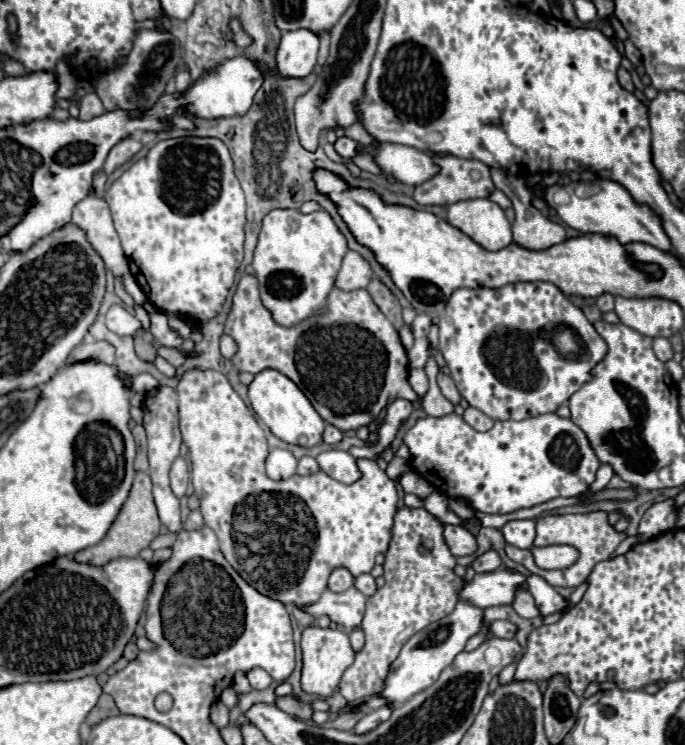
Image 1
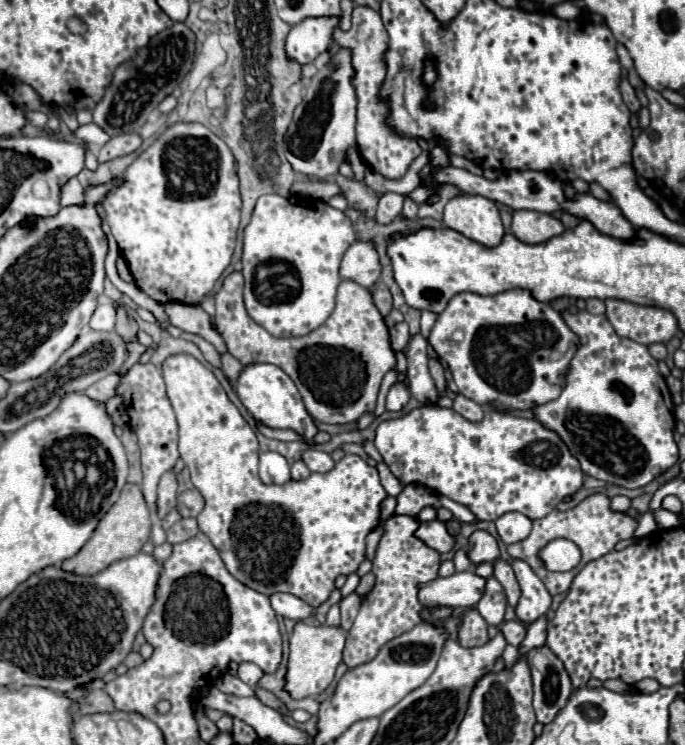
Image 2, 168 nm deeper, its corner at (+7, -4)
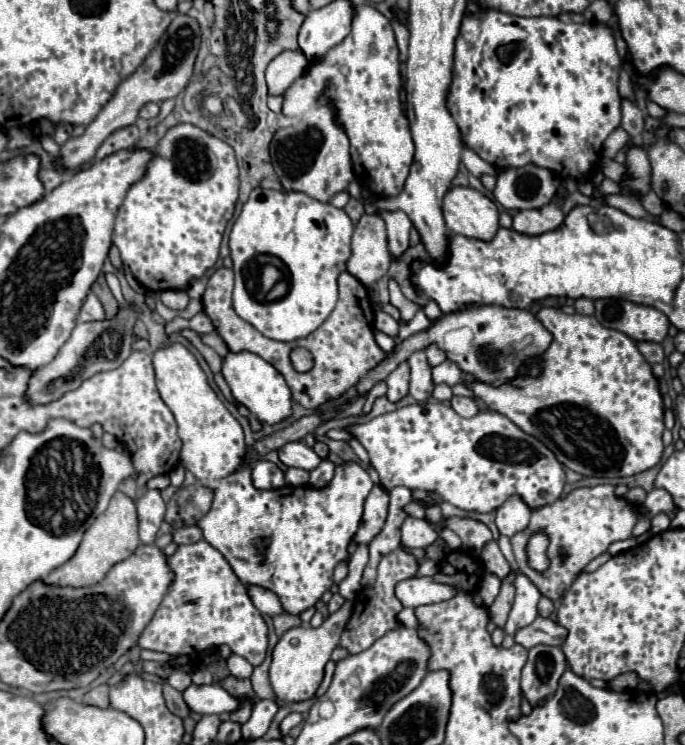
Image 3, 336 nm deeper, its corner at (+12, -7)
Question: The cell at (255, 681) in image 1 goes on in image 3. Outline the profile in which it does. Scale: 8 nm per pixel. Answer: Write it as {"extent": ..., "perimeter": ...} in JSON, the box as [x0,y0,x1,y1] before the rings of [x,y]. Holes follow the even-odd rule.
{"extent":[228,654,252,680],"perimeter":[[[232,654],[230,658],[228,658],[228,670],[230,670],[230,674],[234,676],[234,678],[238,678],[238,680],[246,680],[246,678],[250,678],[252,676],[252,664],[248,664],[242,656],[236,656],[236,654]]]}

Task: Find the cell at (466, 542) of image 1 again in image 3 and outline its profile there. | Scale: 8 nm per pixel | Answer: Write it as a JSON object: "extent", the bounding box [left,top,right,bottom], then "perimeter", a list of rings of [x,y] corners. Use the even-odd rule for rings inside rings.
{"extent":[402,516,438,548],"perimeter":[[[408,516],[402,524],[402,546],[406,548],[428,548],[438,540],[438,532],[428,520],[418,520]]]}

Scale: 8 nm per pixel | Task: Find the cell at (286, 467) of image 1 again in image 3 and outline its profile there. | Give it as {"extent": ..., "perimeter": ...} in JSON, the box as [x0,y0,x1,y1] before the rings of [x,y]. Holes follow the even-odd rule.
{"extent":[252,460,284,490],"perimeter":[[[258,460],[252,466],[252,482],[256,488],[270,490],[270,488],[282,488],[284,486],[284,472],[268,460]]]}

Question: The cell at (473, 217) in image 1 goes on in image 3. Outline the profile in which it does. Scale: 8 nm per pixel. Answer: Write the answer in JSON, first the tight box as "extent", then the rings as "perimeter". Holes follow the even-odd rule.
{"extent":[442,188,500,242],"perimeter":[[[450,188],[444,196],[442,212],[450,234],[462,234],[488,242],[500,228],[496,204],[474,188]]]}

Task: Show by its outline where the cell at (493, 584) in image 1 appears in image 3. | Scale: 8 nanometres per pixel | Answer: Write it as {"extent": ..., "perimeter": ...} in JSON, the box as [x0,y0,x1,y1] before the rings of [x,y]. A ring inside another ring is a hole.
{"extent":[396,578,458,608],"perimeter":[[[410,578],[396,586],[396,596],[404,606],[418,608],[426,604],[438,604],[458,594],[450,584],[440,584],[432,578]]]}

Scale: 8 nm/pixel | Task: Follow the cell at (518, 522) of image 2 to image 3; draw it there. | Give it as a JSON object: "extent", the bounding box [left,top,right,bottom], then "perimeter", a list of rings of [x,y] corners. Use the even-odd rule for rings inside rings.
{"extent":[496,496,530,538],"perimeter":[[[512,496],[496,510],[496,526],[502,536],[512,538],[516,532],[522,532],[528,526],[530,514],[530,508],[518,496]]]}

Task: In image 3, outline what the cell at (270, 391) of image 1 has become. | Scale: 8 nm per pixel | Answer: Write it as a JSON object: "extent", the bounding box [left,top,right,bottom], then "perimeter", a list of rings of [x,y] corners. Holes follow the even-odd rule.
{"extent":[222,352,292,424],"perimeter":[[[228,352],[228,356],[222,360],[222,376],[228,382],[232,396],[250,410],[260,422],[264,424],[278,424],[292,416],[292,392],[282,378],[282,374],[268,362],[264,362],[260,356],[252,352]]]}

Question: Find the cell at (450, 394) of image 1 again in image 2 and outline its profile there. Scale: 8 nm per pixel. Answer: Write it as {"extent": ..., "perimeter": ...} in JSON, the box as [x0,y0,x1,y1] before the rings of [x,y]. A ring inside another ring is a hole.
{"extent":[429,359,445,395],"perimeter":[[[429,359],[429,369],[431,369],[431,375],[435,379],[435,385],[439,389],[439,395],[445,395],[445,371],[443,371],[443,365],[439,359]]]}

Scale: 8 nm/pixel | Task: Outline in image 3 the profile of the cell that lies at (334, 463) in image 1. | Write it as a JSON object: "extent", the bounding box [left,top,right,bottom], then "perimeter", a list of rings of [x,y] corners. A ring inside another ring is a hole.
{"extent":[278,442,322,472],"perimeter":[[[288,442],[288,444],[284,444],[278,450],[278,456],[286,466],[302,468],[302,470],[308,470],[308,472],[314,470],[322,462],[322,458],[310,446],[306,446],[304,442]]]}

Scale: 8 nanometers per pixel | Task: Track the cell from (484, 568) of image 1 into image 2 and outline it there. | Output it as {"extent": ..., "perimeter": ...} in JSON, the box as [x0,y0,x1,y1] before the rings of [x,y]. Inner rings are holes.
{"extent":[467,531,499,565],"perimeter":[[[473,531],[473,535],[469,537],[467,555],[473,565],[483,563],[483,561],[493,563],[499,557],[499,545],[497,545],[495,537],[489,535],[487,531]]]}

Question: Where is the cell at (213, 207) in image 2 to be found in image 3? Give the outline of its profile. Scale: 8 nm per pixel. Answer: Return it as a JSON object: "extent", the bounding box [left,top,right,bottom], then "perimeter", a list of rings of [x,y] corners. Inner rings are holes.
{"extent":[112,124,238,292],"perimeter":[[[194,124],[172,126],[152,152],[146,174],[134,182],[116,212],[112,242],[120,250],[122,262],[148,292],[188,290],[192,282],[206,276],[220,256],[220,242],[226,224],[234,216],[238,200],[238,166],[234,150],[220,138]]]}

